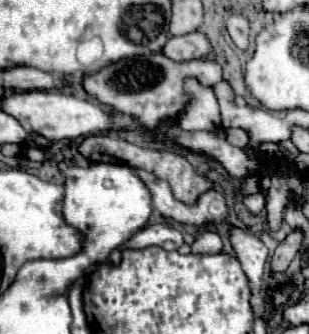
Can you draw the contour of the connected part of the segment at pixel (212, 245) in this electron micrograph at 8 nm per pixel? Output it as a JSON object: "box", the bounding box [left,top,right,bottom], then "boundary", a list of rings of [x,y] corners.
{"box":[192,232,222,254],"boundary":[[[200,232],[192,244],[194,254],[218,254],[222,250],[222,240],[216,232]]]}

